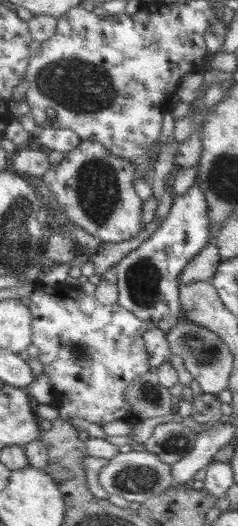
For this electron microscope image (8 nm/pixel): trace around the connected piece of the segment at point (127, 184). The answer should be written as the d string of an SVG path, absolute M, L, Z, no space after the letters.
M82 140L79 147L67 152L65 157L59 163L52 165L41 178L56 195L57 201L63 206L71 222L103 242L121 243L129 239L132 242L139 231L145 229L145 227L141 228L143 201L133 185L133 181L137 178L137 167L130 159L115 155L106 144Z

